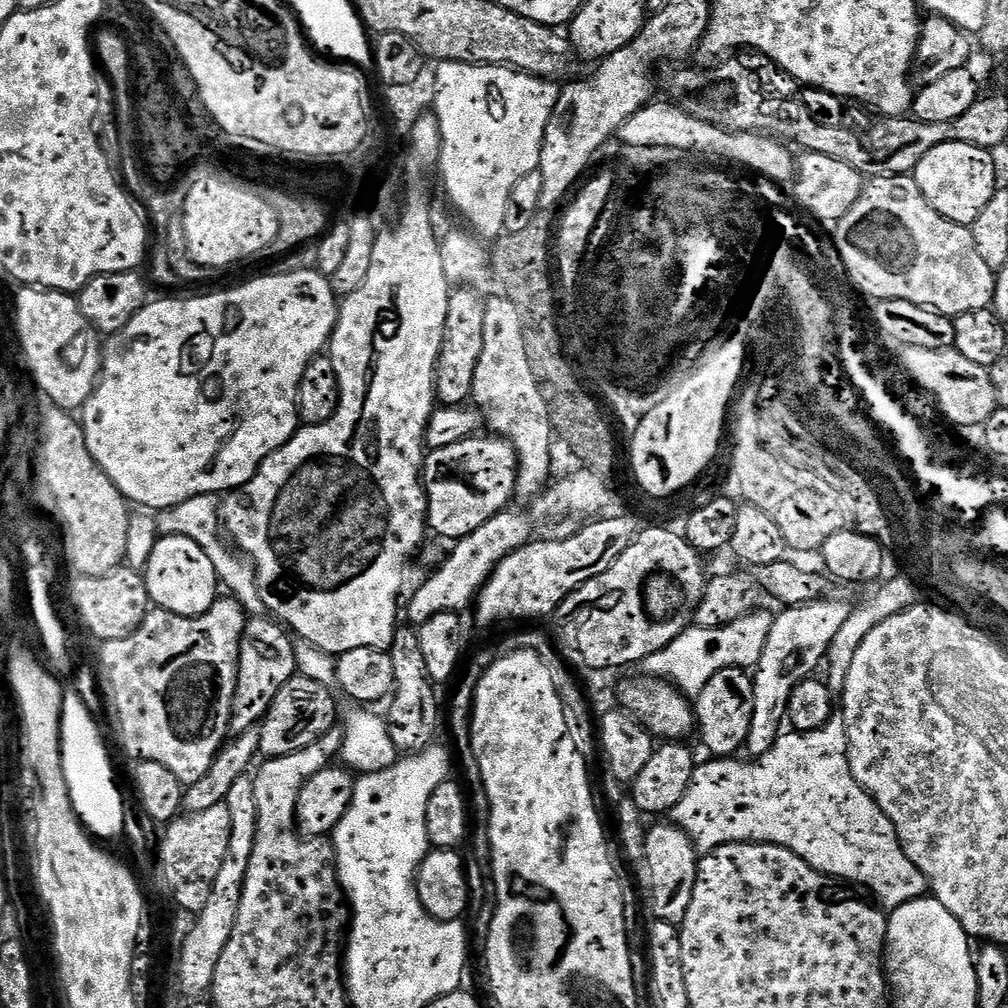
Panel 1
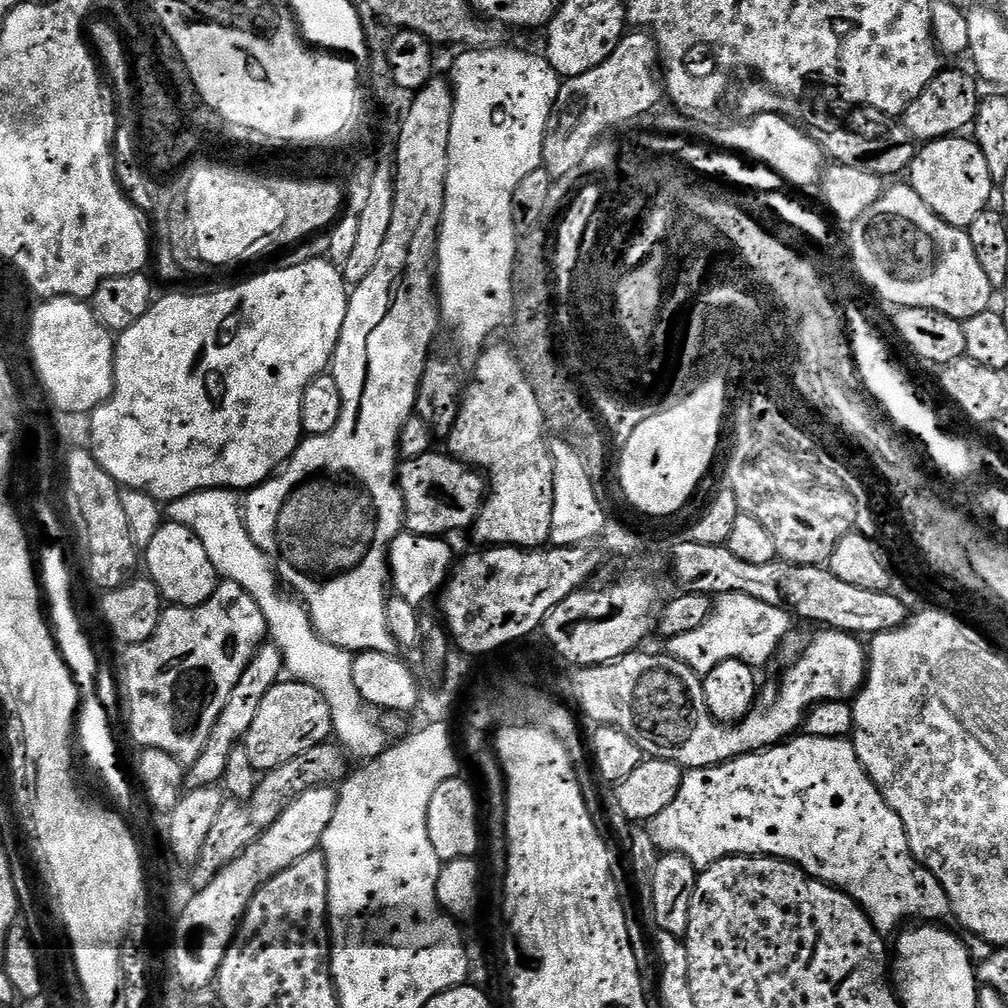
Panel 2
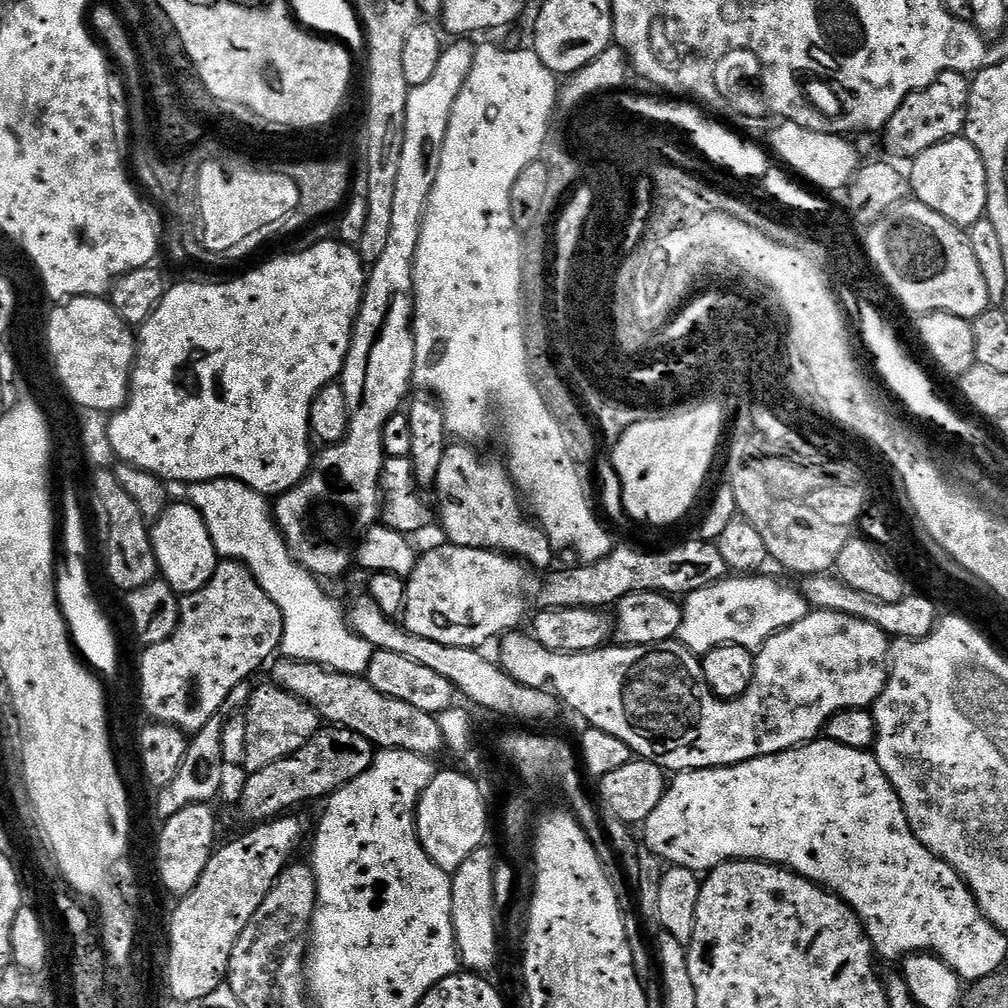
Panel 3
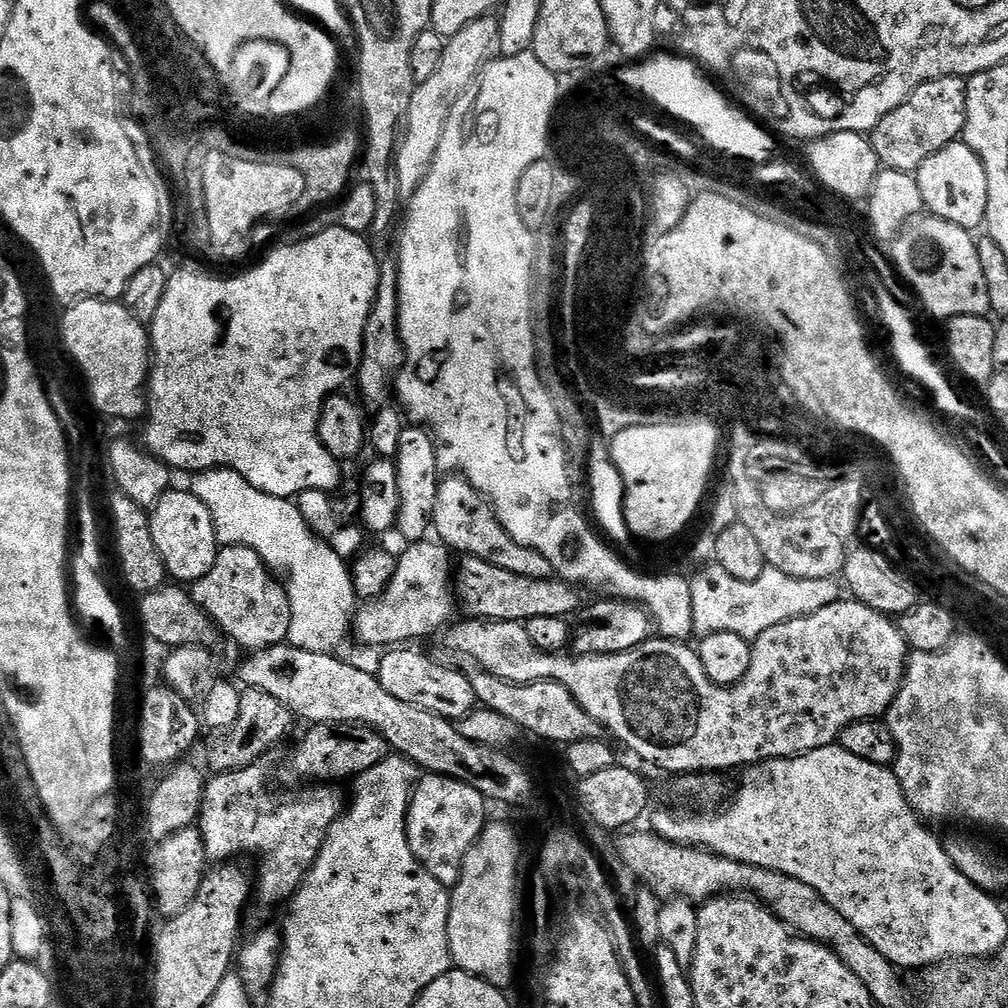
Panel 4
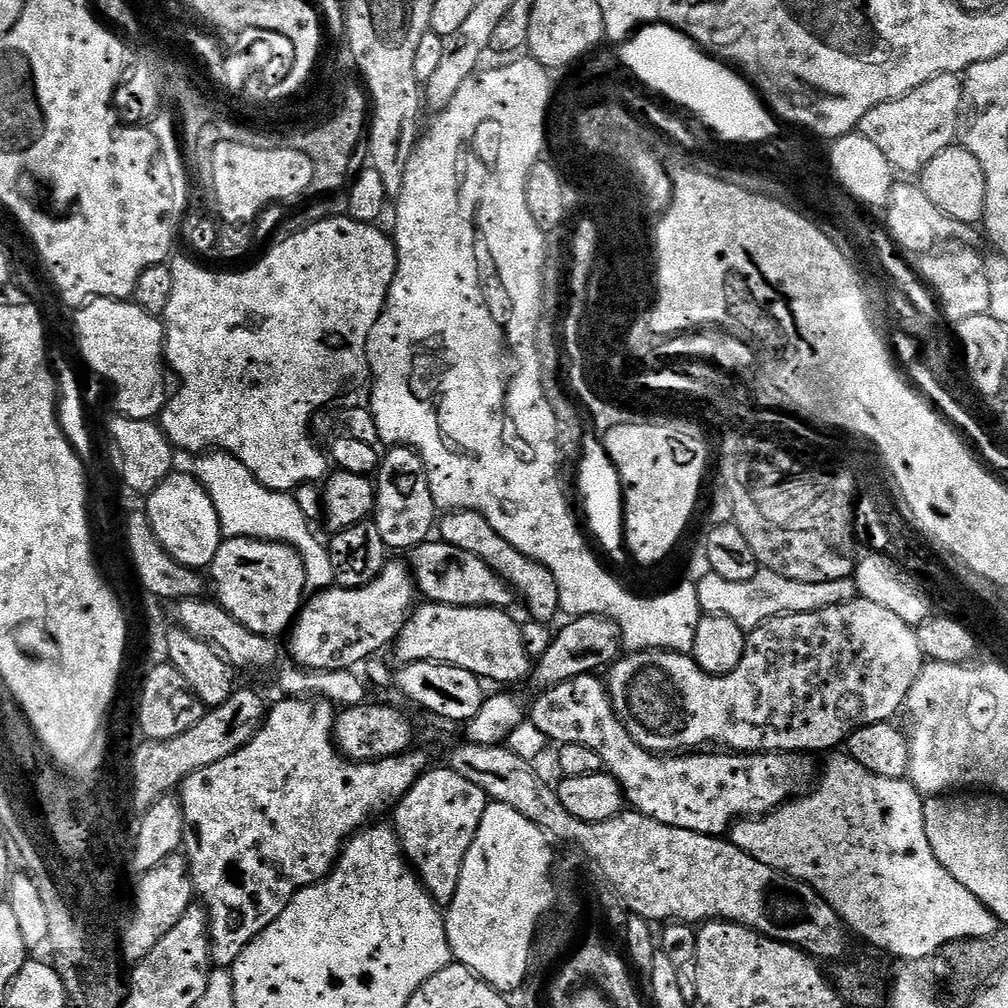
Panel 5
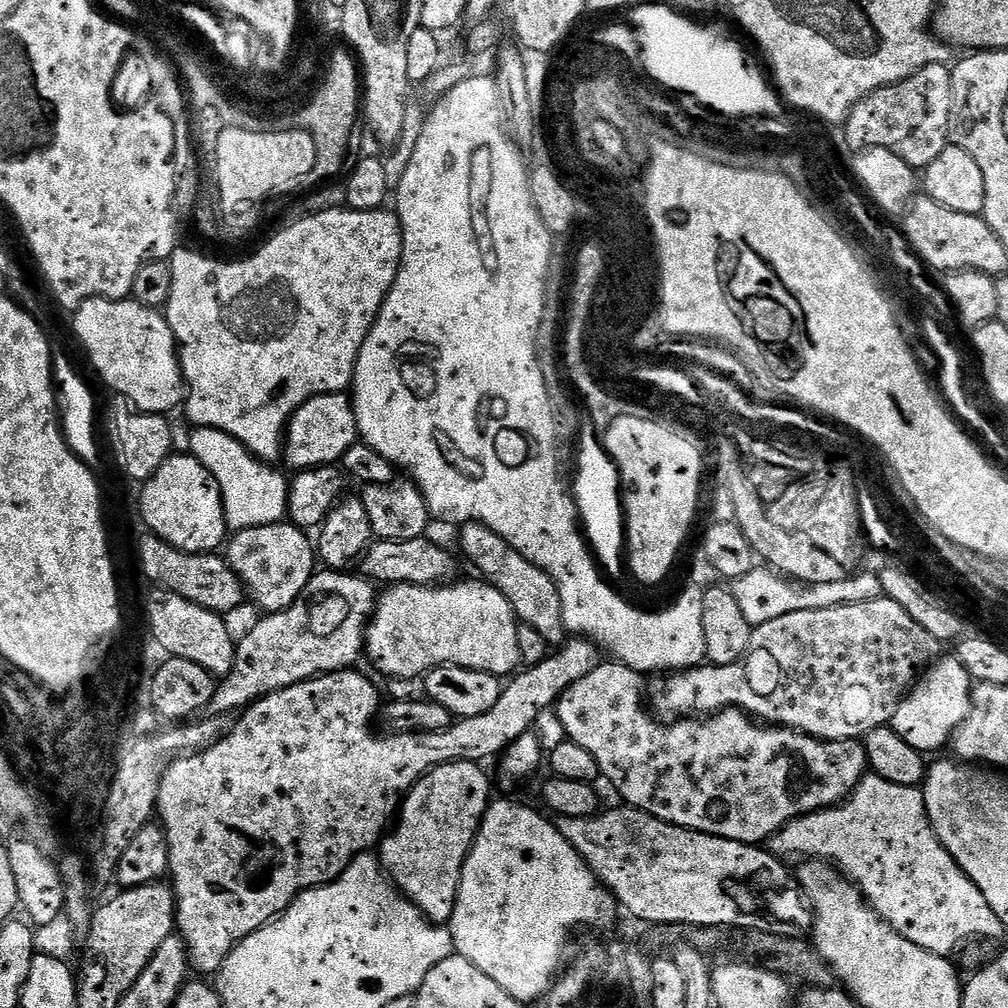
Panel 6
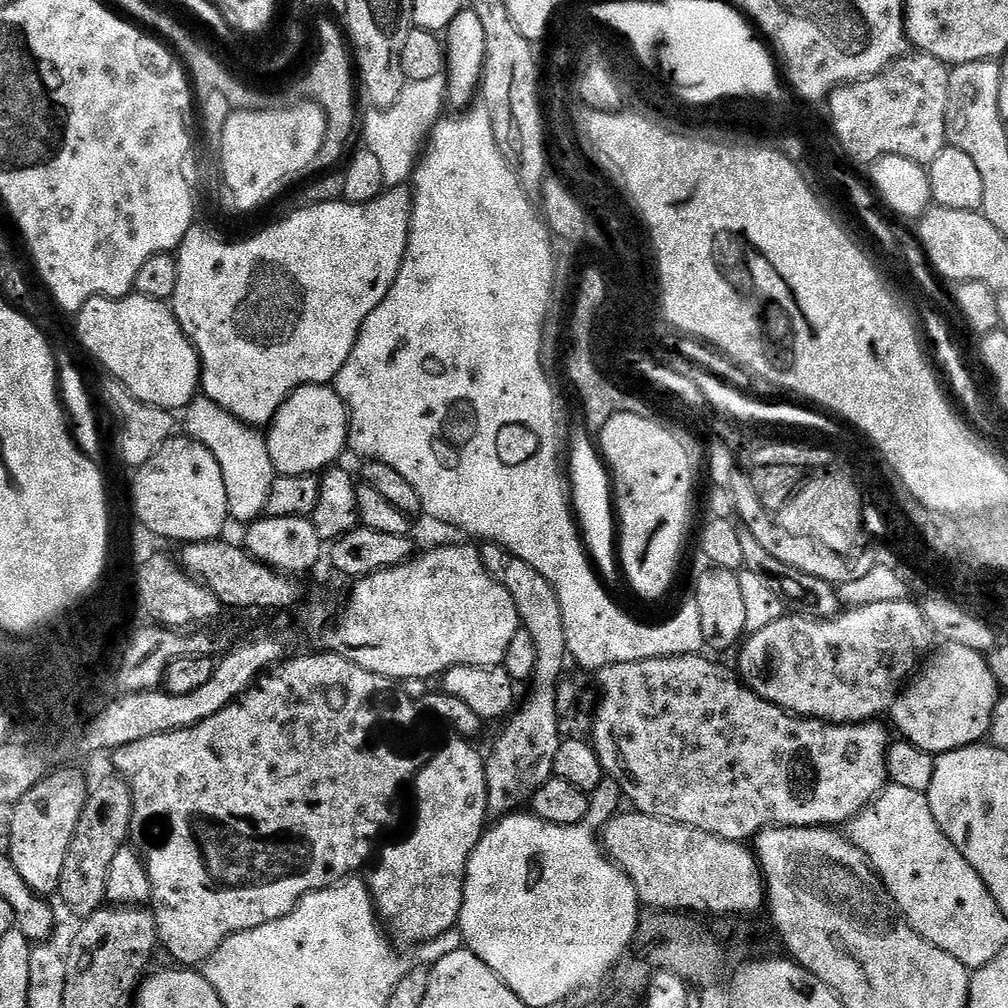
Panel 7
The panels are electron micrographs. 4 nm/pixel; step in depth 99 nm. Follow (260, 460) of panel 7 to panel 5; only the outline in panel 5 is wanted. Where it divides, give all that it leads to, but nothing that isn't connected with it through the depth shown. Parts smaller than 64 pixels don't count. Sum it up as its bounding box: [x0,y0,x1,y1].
[186,450,336,590]

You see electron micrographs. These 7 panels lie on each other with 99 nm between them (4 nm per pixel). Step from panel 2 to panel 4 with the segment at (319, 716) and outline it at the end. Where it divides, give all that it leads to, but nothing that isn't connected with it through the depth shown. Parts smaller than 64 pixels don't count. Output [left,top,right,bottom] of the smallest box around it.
[206,688,294,774]

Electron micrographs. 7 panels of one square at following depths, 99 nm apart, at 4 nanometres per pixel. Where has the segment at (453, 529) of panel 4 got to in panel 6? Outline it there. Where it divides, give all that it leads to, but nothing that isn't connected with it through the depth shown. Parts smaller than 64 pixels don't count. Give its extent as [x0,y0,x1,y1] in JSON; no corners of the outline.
[459,522,566,646]

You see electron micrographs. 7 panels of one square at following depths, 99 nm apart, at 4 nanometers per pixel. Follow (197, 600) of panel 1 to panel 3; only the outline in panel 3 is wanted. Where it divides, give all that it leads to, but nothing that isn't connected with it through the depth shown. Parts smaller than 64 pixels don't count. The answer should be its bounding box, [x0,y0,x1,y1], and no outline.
[150,502,218,596]

